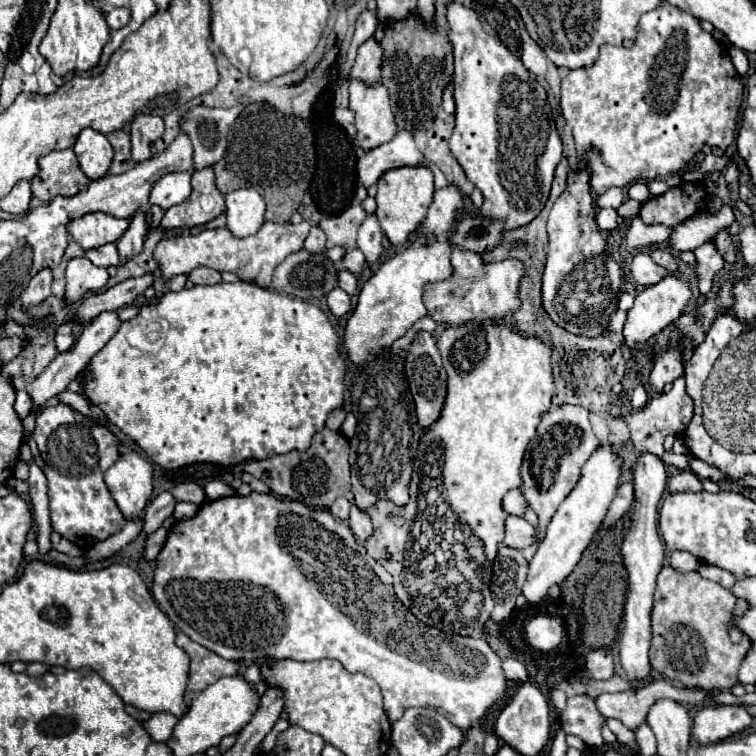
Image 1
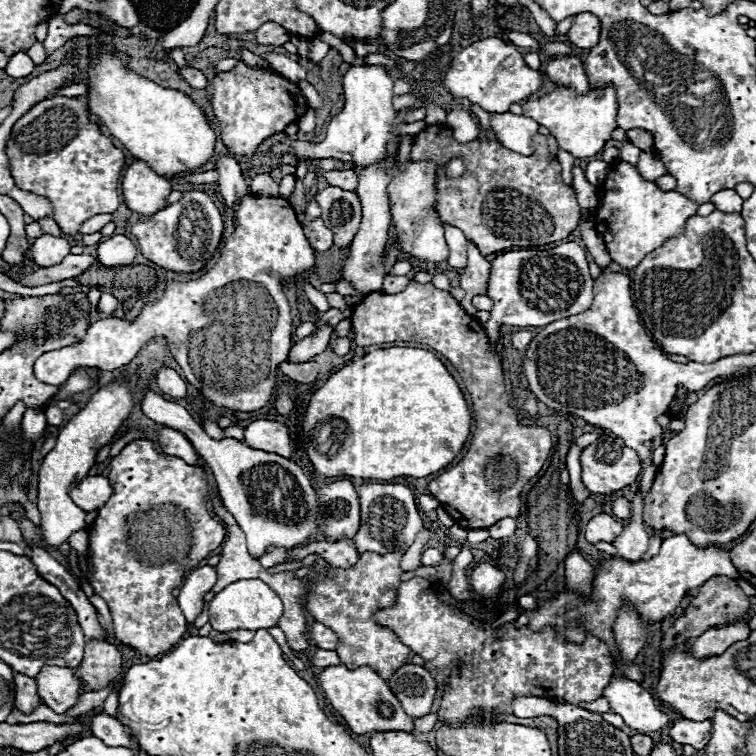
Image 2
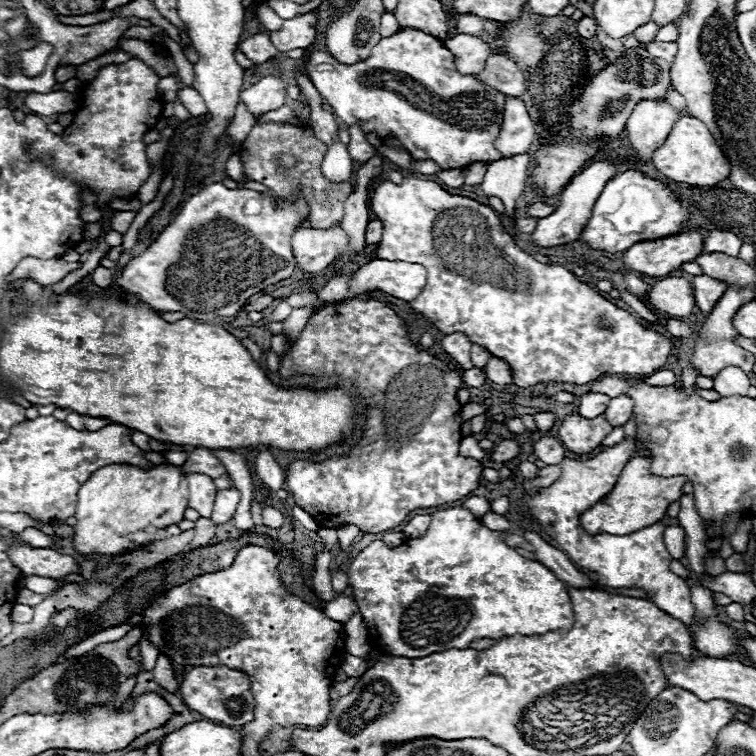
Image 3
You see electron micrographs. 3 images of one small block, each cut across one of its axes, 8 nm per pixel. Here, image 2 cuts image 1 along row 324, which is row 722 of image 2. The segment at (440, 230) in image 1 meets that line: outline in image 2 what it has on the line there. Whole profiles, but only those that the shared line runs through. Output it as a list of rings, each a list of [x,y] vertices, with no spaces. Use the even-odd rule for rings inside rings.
[[[344,664],[336,666],[326,666],[318,674],[318,682],[334,706],[334,710],[346,720],[352,732],[356,734],[374,734],[374,732],[412,732],[412,722],[414,718],[406,716],[400,702],[396,700],[394,692],[390,690],[388,682],[382,680],[376,670],[370,666],[360,666],[360,668],[346,668]]]

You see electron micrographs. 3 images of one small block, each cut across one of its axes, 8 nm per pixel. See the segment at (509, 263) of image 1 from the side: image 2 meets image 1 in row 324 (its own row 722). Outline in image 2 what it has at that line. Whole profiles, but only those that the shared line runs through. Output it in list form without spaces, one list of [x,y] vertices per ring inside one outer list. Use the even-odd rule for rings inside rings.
[[[424,578],[406,580],[398,588],[396,604],[380,610],[376,614],[376,622],[394,630],[402,644],[406,644],[414,654],[422,656],[434,680],[444,686],[442,702],[436,712],[438,720],[458,724],[470,718],[470,714],[474,712],[482,712],[488,718],[492,714],[512,714],[510,700],[514,696],[540,696],[548,700],[566,700],[572,704],[594,702],[602,698],[602,690],[614,674],[614,658],[610,656],[608,646],[596,636],[586,636],[584,644],[570,644],[556,636],[552,628],[546,628],[542,632],[530,632],[526,626],[516,630],[514,624],[506,624],[496,630],[482,630],[476,628],[468,616],[458,614],[456,610],[442,604],[436,598],[436,592],[438,588]]]

